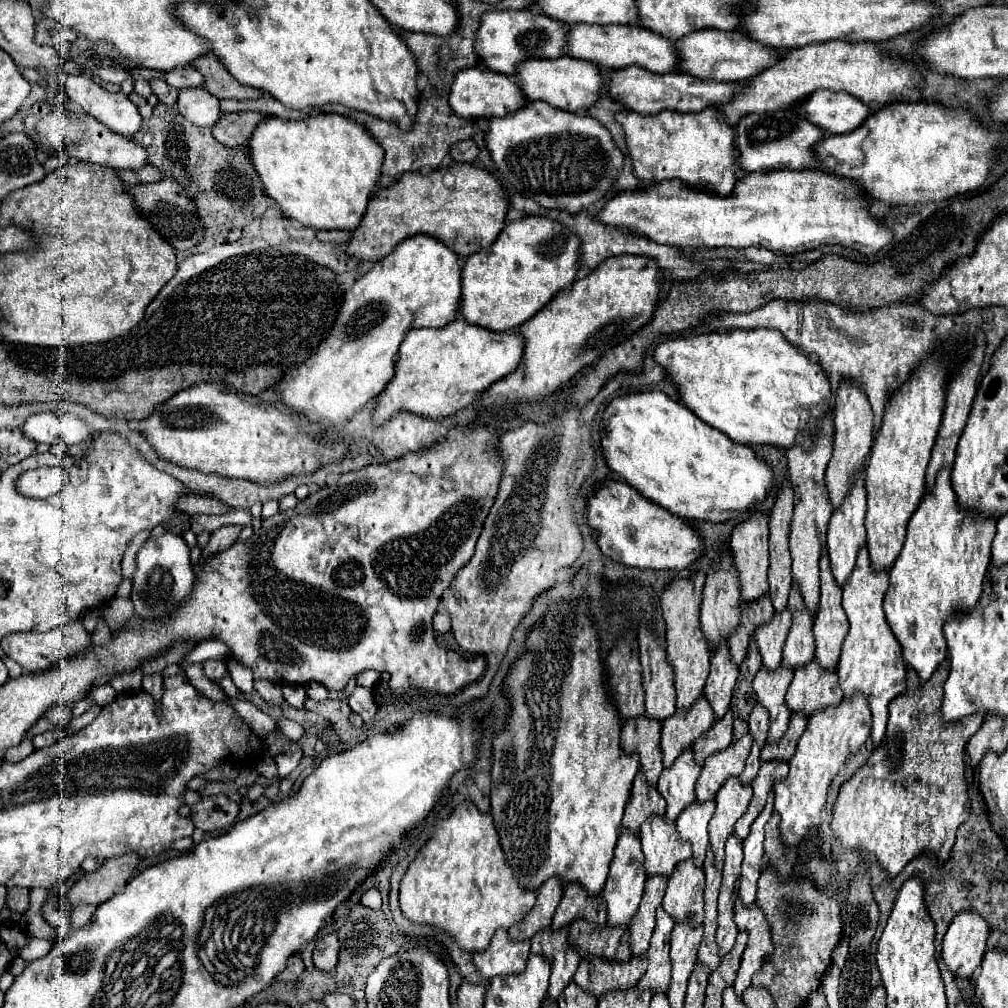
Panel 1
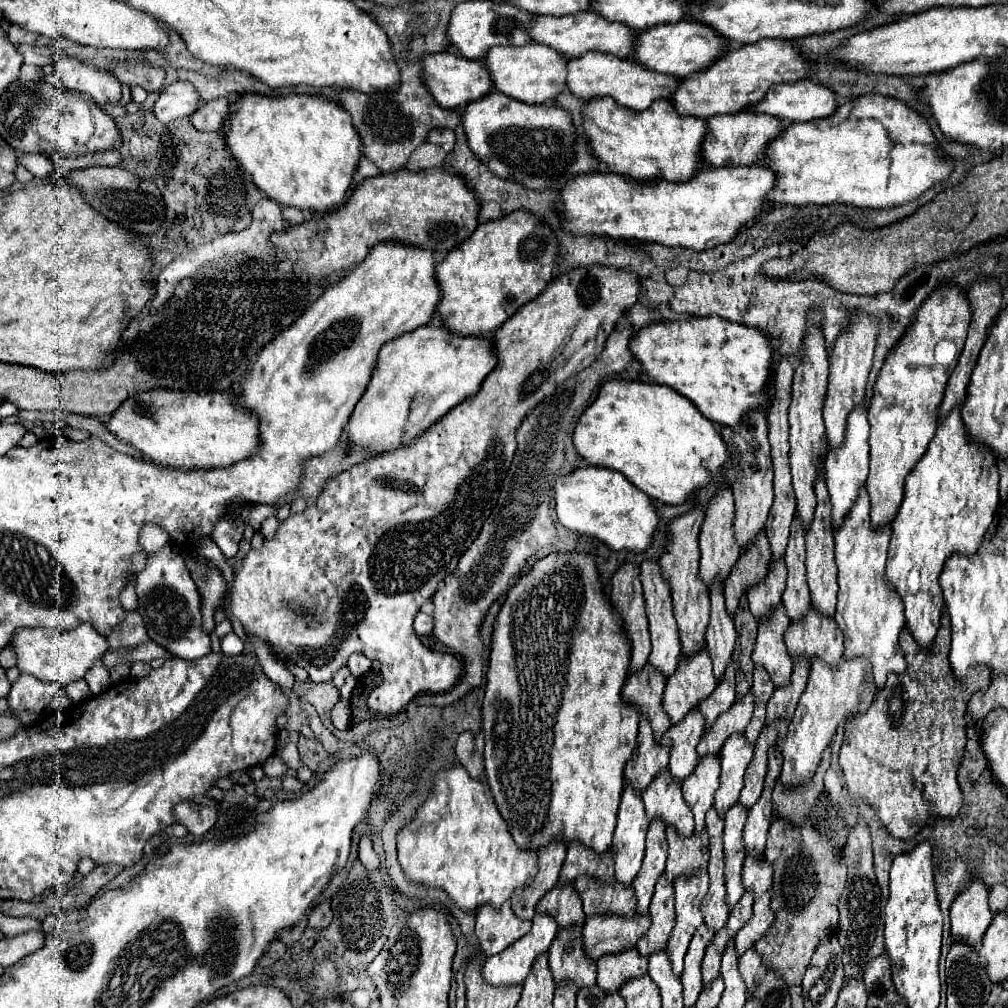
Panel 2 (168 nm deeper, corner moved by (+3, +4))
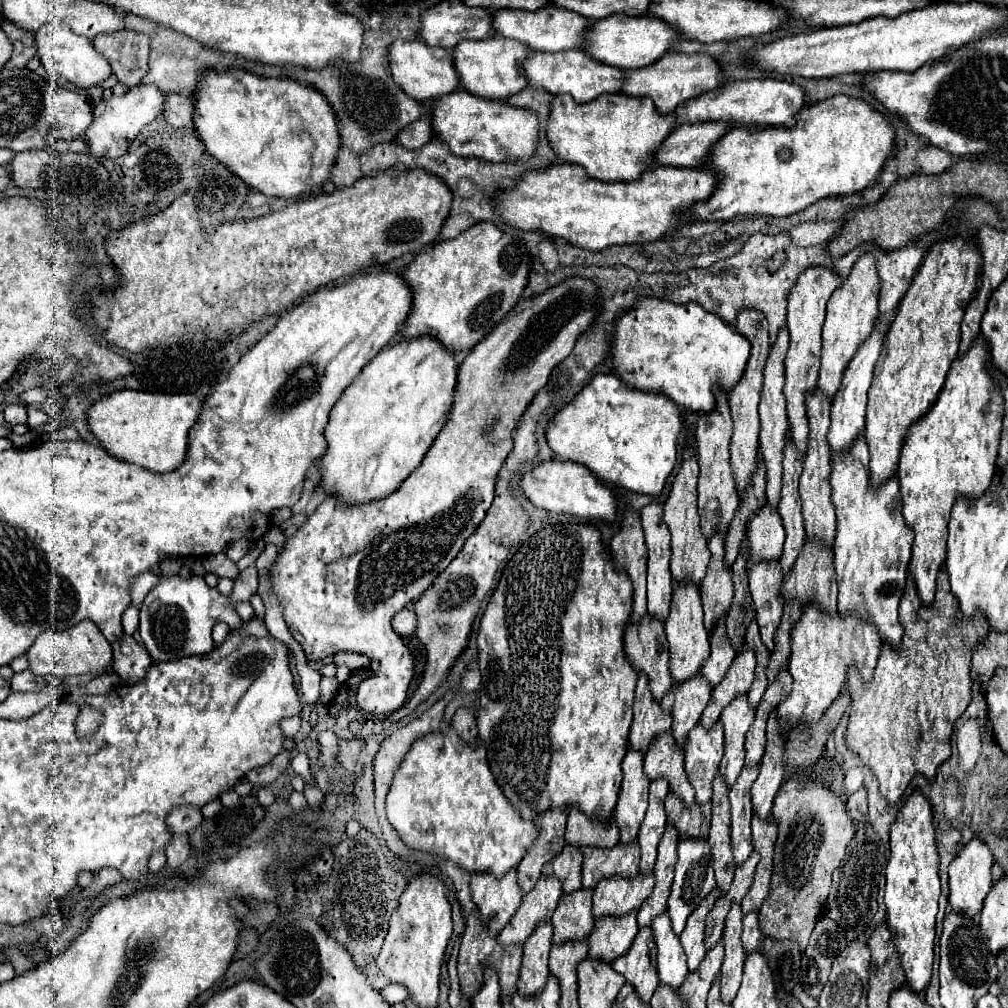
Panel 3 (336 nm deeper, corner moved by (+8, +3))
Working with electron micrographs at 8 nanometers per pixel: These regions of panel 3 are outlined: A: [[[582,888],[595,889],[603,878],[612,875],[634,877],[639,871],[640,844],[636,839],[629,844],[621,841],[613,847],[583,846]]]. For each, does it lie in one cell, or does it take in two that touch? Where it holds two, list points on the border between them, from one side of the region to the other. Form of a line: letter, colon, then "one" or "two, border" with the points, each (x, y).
A: one

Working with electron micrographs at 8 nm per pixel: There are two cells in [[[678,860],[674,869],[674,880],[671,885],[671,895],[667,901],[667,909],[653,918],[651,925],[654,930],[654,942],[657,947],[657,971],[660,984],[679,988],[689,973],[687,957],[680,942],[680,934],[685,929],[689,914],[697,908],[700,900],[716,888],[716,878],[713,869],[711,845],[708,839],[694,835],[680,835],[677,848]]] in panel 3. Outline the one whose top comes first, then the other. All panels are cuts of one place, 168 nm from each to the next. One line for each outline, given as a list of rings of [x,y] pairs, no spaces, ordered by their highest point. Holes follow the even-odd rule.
[[[680,835],[677,848],[678,860],[674,869],[674,880],[671,885],[671,895],[667,901],[667,911],[675,934],[680,935],[685,929],[689,914],[697,908],[700,900],[716,888],[716,878],[713,869],[711,845],[708,839],[694,837],[694,835]]]
[[[667,909],[653,918],[650,926],[654,930],[657,947],[659,982],[678,989],[690,970],[680,935],[675,934]]]

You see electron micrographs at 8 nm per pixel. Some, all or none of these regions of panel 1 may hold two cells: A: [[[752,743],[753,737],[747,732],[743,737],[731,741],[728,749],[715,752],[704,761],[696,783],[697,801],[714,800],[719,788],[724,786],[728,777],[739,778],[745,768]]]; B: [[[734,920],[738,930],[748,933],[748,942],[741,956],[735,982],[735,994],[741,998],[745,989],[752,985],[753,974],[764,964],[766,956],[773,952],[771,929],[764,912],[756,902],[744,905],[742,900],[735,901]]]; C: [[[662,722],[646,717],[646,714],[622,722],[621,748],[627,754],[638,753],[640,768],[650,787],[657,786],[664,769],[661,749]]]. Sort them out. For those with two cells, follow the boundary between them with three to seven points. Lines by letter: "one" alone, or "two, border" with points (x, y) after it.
A: one
B: one
C: one

